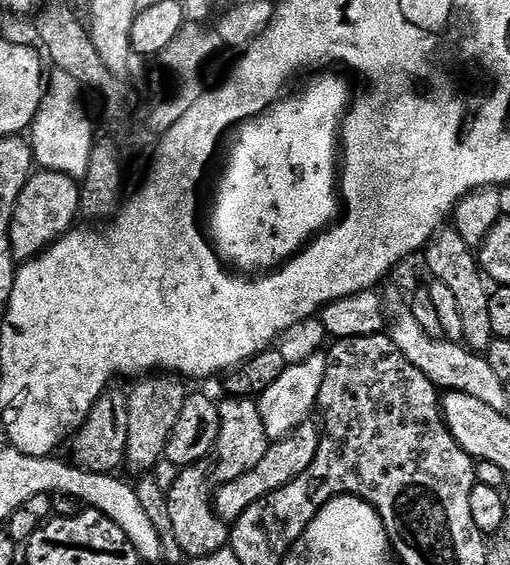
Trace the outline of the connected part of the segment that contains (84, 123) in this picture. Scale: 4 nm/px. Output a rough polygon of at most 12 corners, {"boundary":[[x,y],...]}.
{"boundary":[[53,70],[40,115],[43,170],[83,180],[98,136],[82,88]]}

